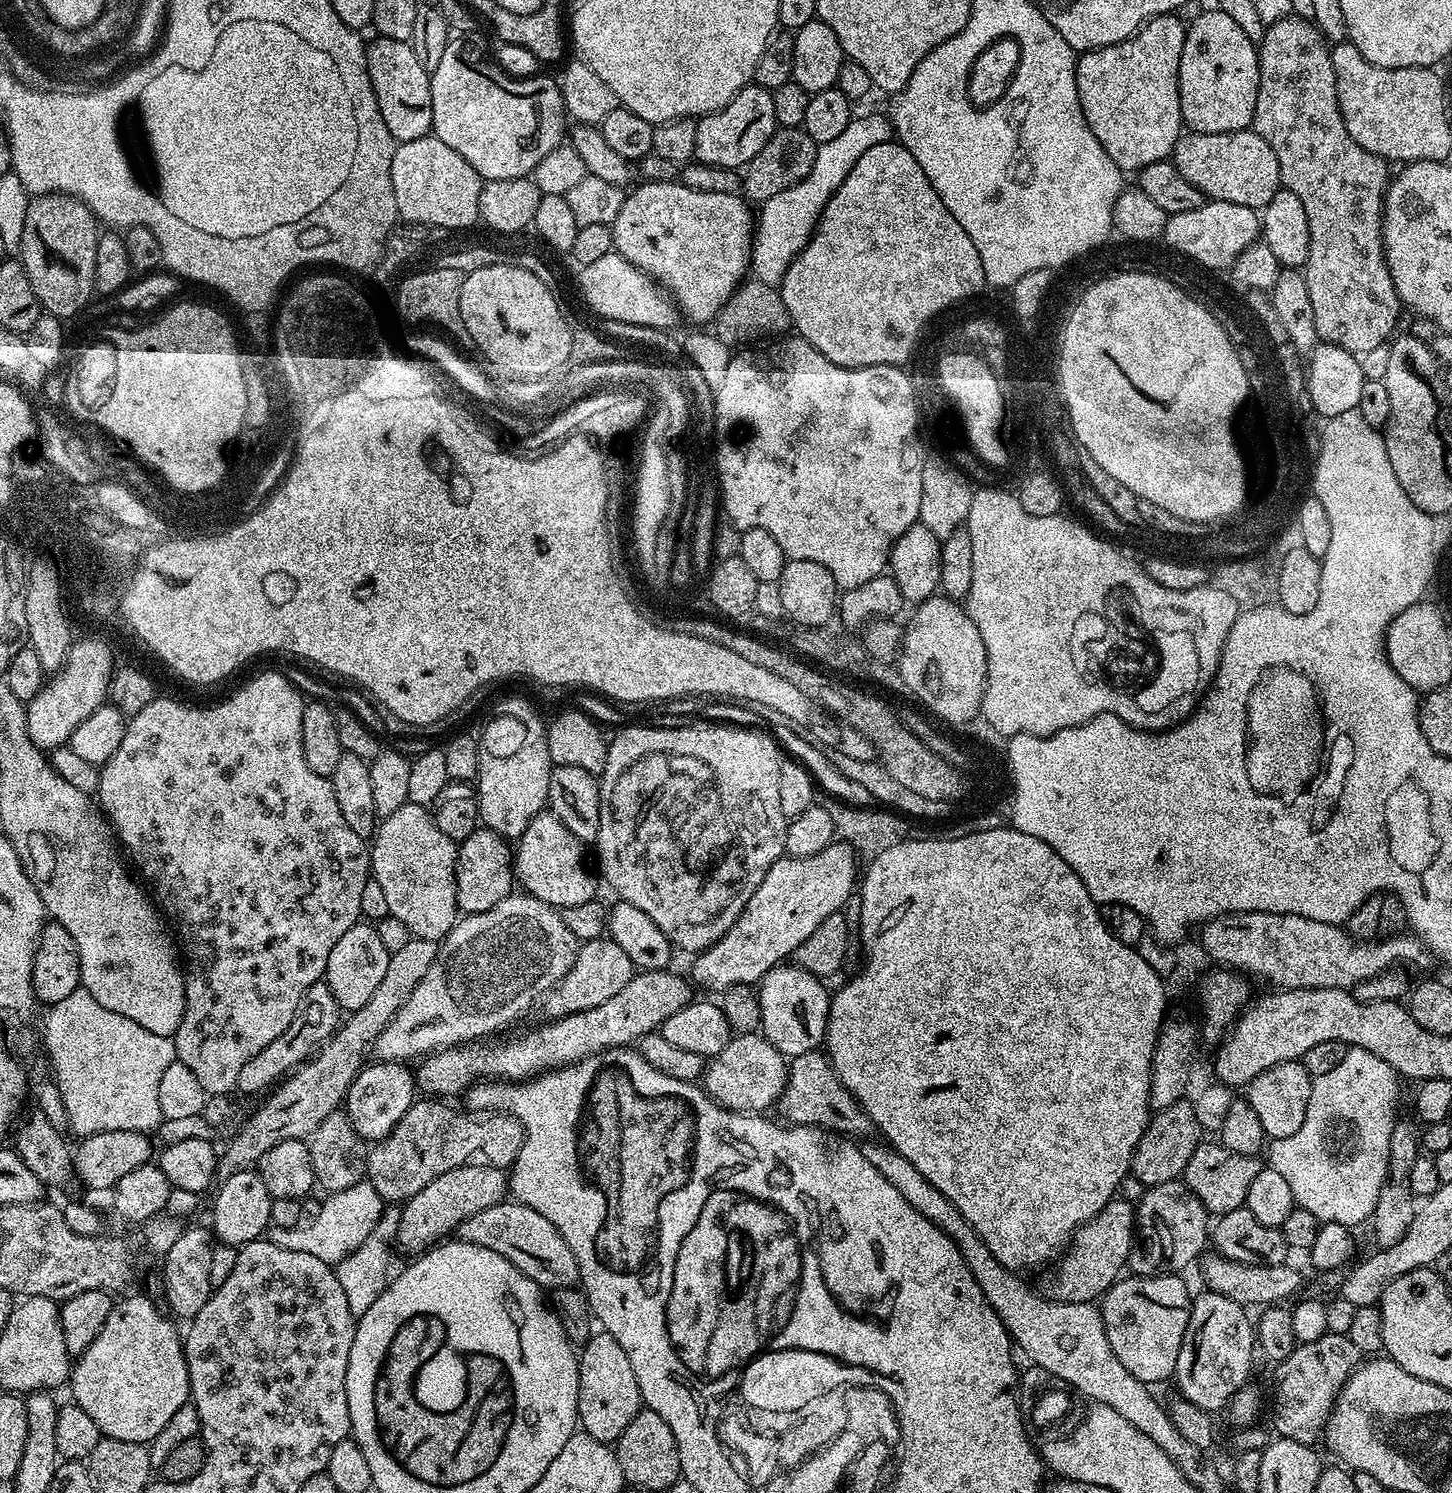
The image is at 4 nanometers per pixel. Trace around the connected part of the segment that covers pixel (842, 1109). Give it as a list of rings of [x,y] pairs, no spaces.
[[[813,1050],[791,1057],[788,1065],[788,1081],[780,1095],[778,1109],[789,1125],[810,1124],[814,1128],[827,1128],[848,1138],[864,1138],[873,1131],[872,1119],[864,1112],[850,1090],[838,1078],[832,1062],[823,1051]]]

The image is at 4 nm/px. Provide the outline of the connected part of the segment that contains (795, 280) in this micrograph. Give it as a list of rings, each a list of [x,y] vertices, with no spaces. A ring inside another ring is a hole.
[[[889,142],[870,146],[858,162],[854,162],[854,170],[846,174],[842,186],[828,199],[824,207],[824,213],[816,223],[816,230],[812,234],[808,245],[804,247],[794,258],[794,262],[786,270],[784,279],[780,281],[778,289],[783,298],[786,310],[789,312],[791,327],[803,339],[811,342],[820,353],[830,362],[841,364],[844,368],[869,368],[875,364],[894,364],[903,365],[904,359],[912,352],[912,347],[916,344],[916,339],[924,332],[921,321],[934,312],[941,305],[948,304],[949,300],[956,300],[964,293],[972,292],[981,285],[980,261],[977,260],[976,252],[973,251],[972,244],[969,244],[970,234],[962,226],[958,226],[958,218],[942,206],[942,198],[938,198],[938,190],[930,186],[930,178],[922,174],[922,166],[914,162],[914,154],[906,150],[899,142]]]

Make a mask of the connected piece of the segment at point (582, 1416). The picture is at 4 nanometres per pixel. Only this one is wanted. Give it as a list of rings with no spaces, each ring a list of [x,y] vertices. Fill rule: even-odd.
[[[597,1331],[578,1352],[580,1365],[580,1385],[578,1386],[578,1424],[583,1431],[592,1435],[600,1443],[611,1445],[626,1426],[642,1411],[642,1401],[638,1390],[638,1378],[630,1367],[626,1350],[609,1332]]]

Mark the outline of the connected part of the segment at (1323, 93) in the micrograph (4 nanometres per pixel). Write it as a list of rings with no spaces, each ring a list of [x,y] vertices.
[[[1291,14],[1267,25],[1264,37],[1258,42],[1258,51],[1260,85],[1251,127],[1266,138],[1270,150],[1274,150],[1281,185],[1298,194],[1306,210],[1306,222],[1310,222],[1310,250],[1303,273],[1306,290],[1310,290],[1310,303],[1314,306],[1317,337],[1323,343],[1337,344],[1353,354],[1383,349],[1402,313],[1384,257],[1384,194],[1390,183],[1389,161],[1370,154],[1350,138],[1338,106],[1332,48],[1311,19],[1304,17],[1303,20]]]

